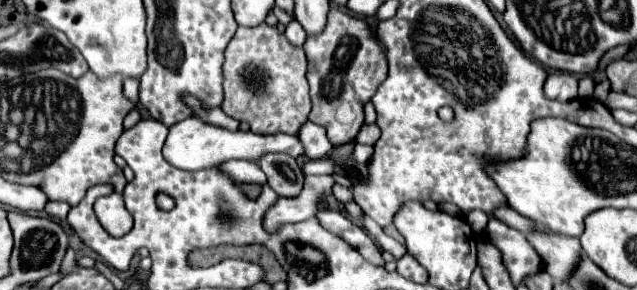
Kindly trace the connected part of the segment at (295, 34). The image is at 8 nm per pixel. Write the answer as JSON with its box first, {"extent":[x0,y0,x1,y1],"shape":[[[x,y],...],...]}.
{"extent":[286,19,306,47],"shape":[[[292,19],[290,25],[286,27],[286,39],[288,39],[292,45],[296,45],[296,47],[302,47],[302,45],[304,45],[306,33],[304,33],[304,29],[300,27],[300,23],[298,23],[296,19]]]}

